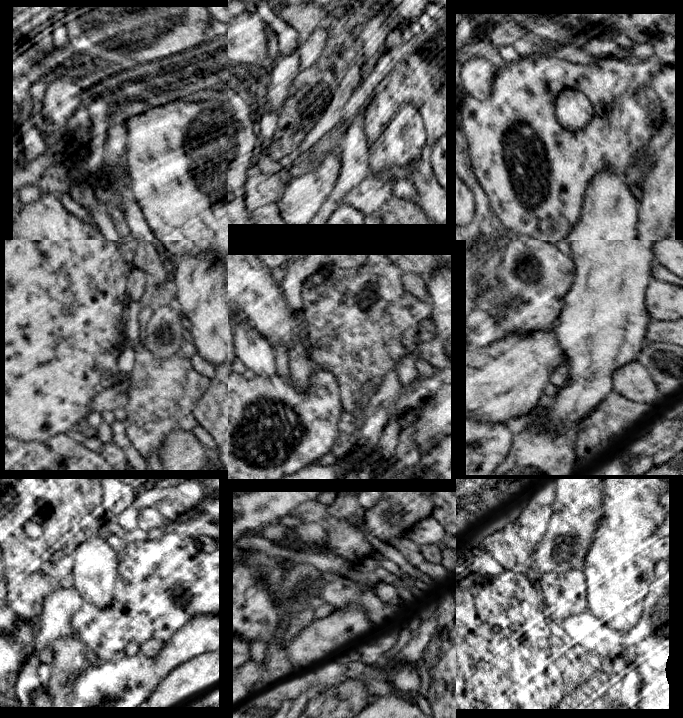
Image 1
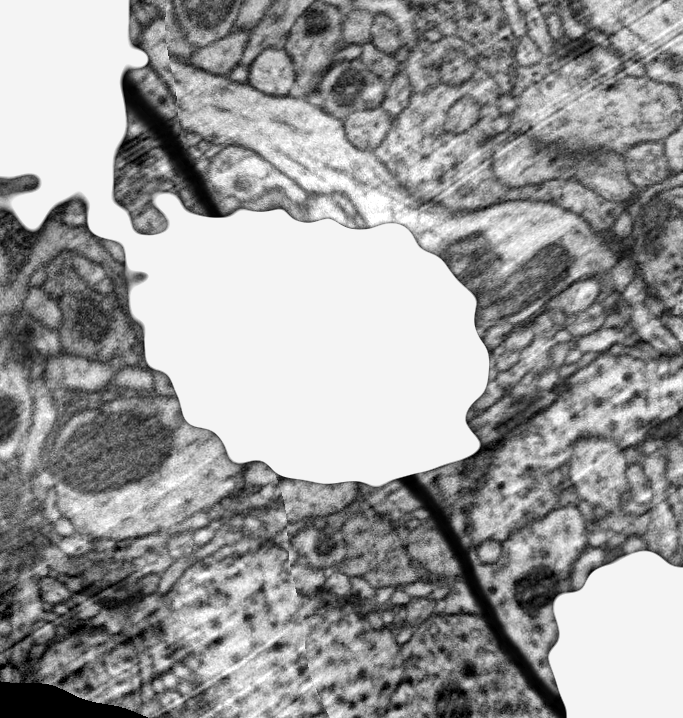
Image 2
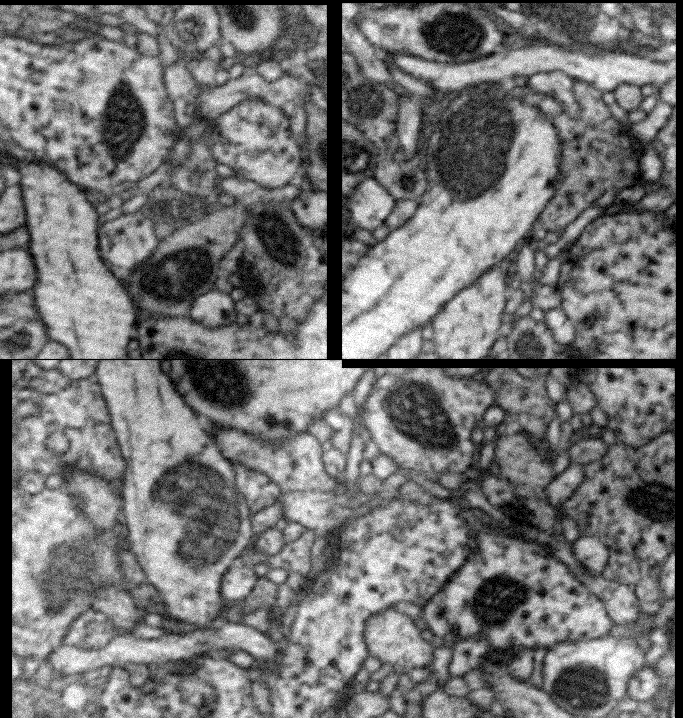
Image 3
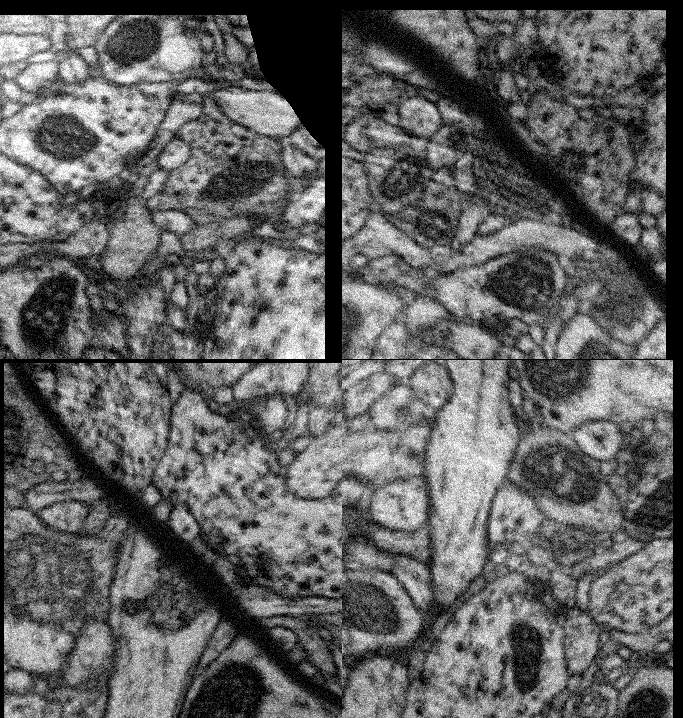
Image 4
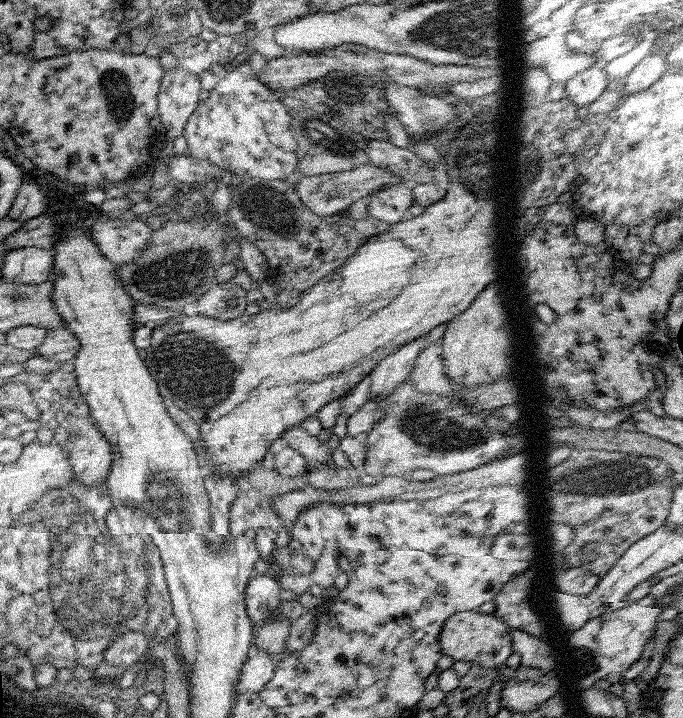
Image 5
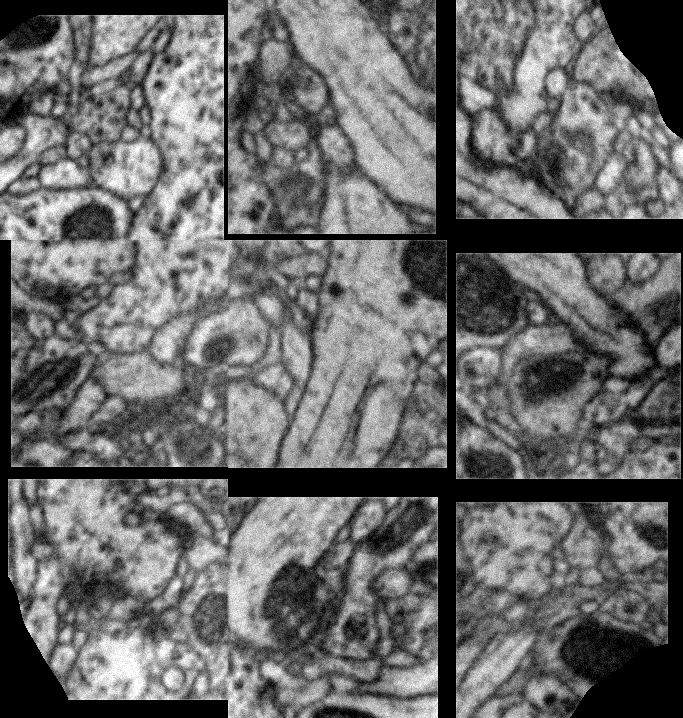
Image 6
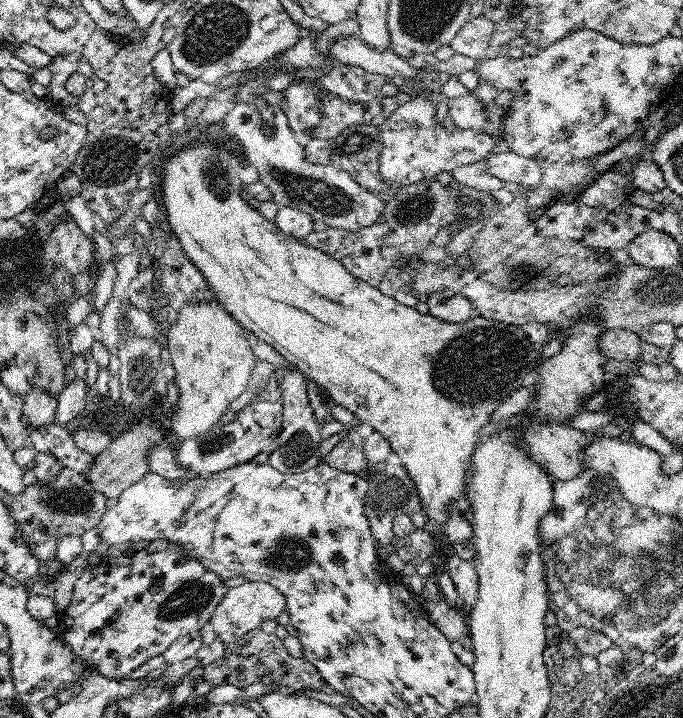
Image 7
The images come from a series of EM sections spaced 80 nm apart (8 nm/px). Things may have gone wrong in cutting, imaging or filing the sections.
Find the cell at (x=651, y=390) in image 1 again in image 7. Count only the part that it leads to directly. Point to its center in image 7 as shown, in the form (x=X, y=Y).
(x=622, y=345)

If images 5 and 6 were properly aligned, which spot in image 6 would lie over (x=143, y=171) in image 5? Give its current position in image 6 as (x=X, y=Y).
(x=604, y=467)

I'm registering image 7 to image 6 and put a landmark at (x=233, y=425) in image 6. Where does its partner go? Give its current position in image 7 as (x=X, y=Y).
(x=197, y=359)

